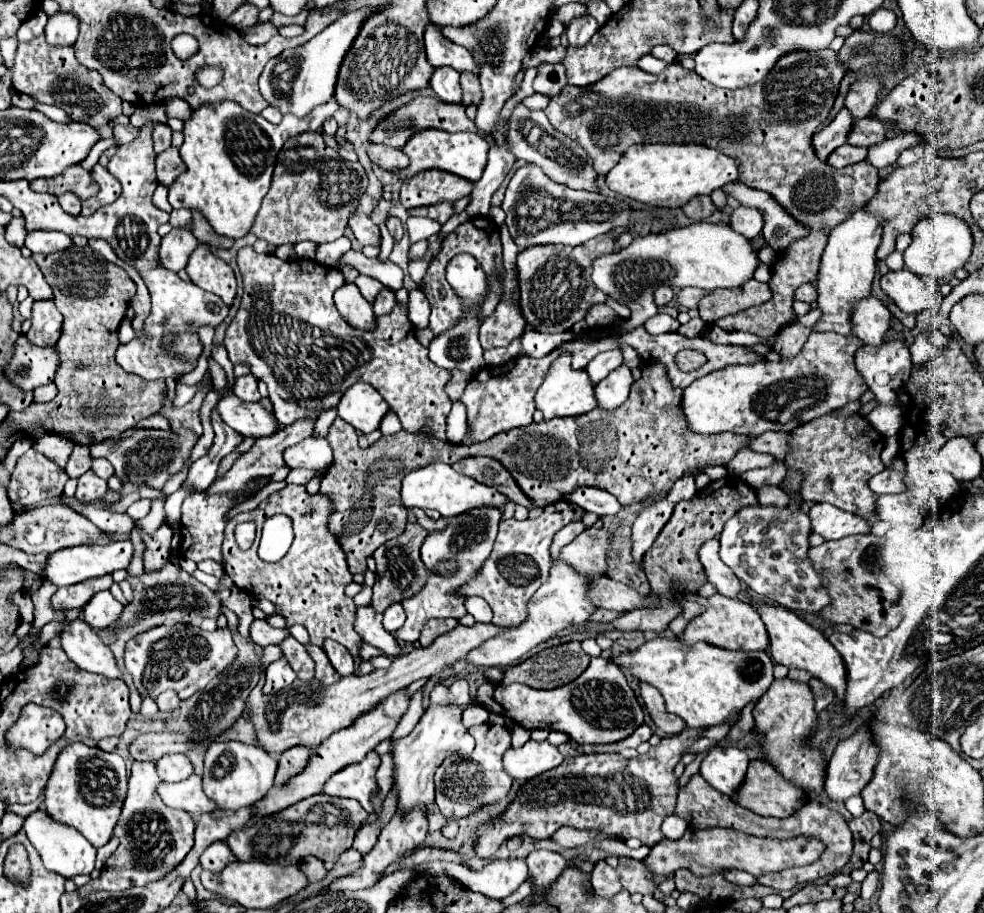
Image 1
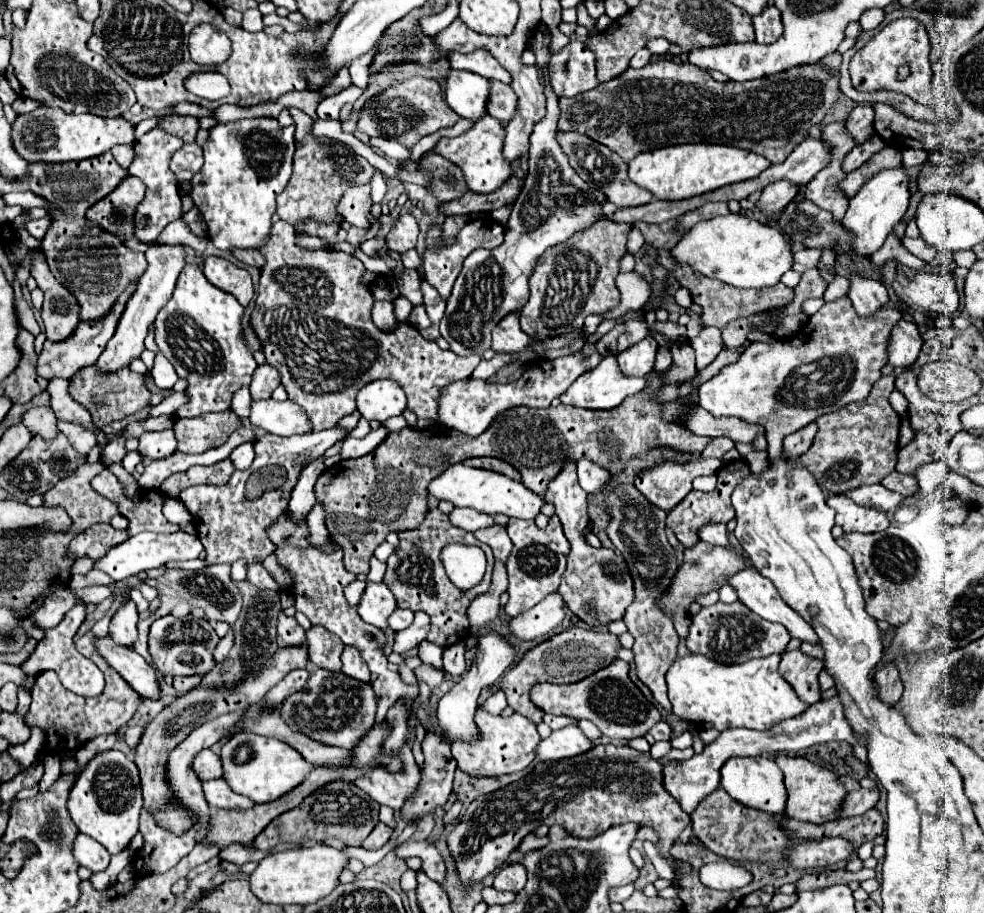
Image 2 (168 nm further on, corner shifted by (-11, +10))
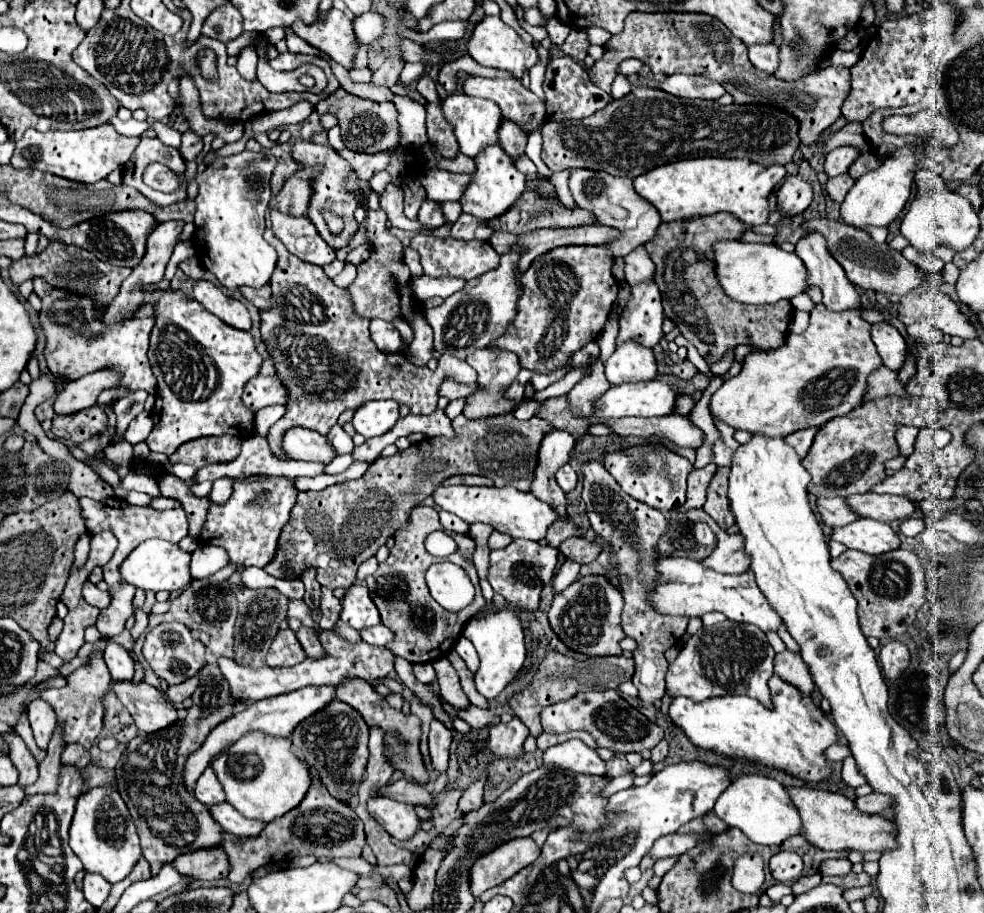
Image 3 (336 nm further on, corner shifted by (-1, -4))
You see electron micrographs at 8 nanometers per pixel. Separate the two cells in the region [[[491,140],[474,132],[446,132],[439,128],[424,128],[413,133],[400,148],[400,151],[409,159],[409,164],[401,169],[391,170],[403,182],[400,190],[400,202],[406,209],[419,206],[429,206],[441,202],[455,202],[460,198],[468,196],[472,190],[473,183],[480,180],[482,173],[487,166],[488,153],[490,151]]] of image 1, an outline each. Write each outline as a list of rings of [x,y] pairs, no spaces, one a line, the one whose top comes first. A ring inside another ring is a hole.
[[[439,128],[419,129],[400,148],[400,151],[408,157],[409,164],[401,169],[393,169],[391,172],[400,178],[400,182],[406,182],[425,170],[445,170],[456,176],[462,176],[466,181],[476,183],[487,166],[490,145],[490,138],[474,132],[453,133],[439,130]]]
[[[437,169],[425,170],[403,183],[399,200],[406,209],[441,202],[453,203],[468,196],[473,187],[473,182],[462,176]]]

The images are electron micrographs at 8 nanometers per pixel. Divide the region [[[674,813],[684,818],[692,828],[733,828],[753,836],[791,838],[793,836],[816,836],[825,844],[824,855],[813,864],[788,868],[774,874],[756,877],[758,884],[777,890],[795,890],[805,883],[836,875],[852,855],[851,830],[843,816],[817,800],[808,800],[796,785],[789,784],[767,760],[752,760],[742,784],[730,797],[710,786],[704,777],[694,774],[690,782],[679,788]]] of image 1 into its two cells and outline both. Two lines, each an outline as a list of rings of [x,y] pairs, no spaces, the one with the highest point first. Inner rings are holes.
[[[764,759],[749,762],[744,781],[736,792],[731,794],[730,800],[754,814],[776,818],[795,815],[797,810],[808,801],[803,792],[796,788],[796,785],[789,784],[782,776],[779,776],[776,769]]]
[[[694,774],[690,778],[690,782],[679,788],[677,794],[677,804],[674,813],[684,818],[692,828],[709,828],[719,826],[721,828],[733,828],[739,832],[745,832],[753,836],[791,838],[793,836],[816,836],[825,844],[824,855],[819,860],[815,860],[813,864],[799,867],[788,868],[774,874],[764,874],[756,877],[758,884],[765,887],[772,887],[777,890],[795,890],[805,883],[813,883],[813,881],[822,878],[822,876],[836,875],[852,855],[853,840],[851,830],[847,821],[843,816],[833,809],[829,809],[827,805],[823,805],[817,800],[808,800],[795,815],[787,818],[765,817],[750,812],[747,808],[735,804],[730,797],[723,794],[710,786],[704,777]]]

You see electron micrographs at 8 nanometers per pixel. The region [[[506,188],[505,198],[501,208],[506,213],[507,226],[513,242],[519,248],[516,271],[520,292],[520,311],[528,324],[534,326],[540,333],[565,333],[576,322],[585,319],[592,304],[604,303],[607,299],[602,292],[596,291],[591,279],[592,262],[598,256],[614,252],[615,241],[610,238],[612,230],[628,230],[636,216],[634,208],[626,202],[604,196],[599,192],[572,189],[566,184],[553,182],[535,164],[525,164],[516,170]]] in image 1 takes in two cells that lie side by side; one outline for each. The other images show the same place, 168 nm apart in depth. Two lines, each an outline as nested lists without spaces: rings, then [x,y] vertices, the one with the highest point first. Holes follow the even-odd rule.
[[[525,164],[522,168],[516,170],[506,188],[505,198],[501,203],[501,208],[506,213],[505,226],[507,226],[513,242],[515,242],[522,251],[533,245],[545,244],[565,244],[568,246],[578,246],[585,244],[588,240],[596,236],[612,232],[612,230],[628,230],[633,222],[632,215],[636,216],[634,208],[630,208],[626,202],[604,196],[599,192],[590,192],[589,190],[572,189],[566,184],[553,182],[546,176],[535,164]]]
[[[606,233],[578,246],[533,245],[519,251],[515,263],[520,292],[519,308],[526,322],[540,333],[565,333],[576,322],[585,319],[592,304],[604,303],[607,296],[593,287],[592,262],[598,256],[614,252],[614,245],[615,241]]]

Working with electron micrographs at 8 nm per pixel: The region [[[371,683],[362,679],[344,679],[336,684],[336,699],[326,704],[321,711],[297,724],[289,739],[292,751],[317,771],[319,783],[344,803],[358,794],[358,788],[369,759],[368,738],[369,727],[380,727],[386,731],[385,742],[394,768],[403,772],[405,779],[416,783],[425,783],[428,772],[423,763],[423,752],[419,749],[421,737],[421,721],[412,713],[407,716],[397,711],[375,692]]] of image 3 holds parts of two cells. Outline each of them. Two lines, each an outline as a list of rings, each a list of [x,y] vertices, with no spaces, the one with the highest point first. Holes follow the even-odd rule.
[[[344,679],[341,683],[336,684],[336,700],[341,700],[349,707],[355,708],[362,719],[365,719],[368,727],[380,727],[386,731],[385,742],[388,751],[387,756],[390,758],[394,768],[403,772],[405,779],[416,783],[425,783],[428,780],[428,772],[423,763],[423,752],[419,749],[419,740],[421,737],[421,721],[412,713],[407,716],[402,711],[397,711],[385,701],[384,697],[375,692],[371,683],[366,683],[362,679]]]
[[[331,700],[321,711],[297,724],[289,739],[292,751],[317,771],[319,783],[344,803],[358,794],[358,788],[369,759],[368,749],[369,727],[355,708],[341,700]]]

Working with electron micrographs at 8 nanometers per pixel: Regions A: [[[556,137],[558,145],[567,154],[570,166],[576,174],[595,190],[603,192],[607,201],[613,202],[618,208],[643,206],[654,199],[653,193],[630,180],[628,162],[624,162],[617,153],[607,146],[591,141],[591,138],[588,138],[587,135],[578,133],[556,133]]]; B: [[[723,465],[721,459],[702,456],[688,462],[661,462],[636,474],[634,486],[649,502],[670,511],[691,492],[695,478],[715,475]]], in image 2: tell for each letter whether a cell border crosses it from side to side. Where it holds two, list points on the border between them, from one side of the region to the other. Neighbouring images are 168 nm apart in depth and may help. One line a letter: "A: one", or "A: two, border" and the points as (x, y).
A: one
B: one

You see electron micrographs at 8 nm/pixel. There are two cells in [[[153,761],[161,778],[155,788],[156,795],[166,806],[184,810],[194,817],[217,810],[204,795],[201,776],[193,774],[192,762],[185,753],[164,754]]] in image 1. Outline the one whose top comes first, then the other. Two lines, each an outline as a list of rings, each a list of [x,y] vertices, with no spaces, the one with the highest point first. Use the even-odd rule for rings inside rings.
[[[185,753],[164,754],[153,761],[161,781],[180,782],[193,773],[192,762]]]
[[[193,773],[180,782],[161,781],[155,791],[166,806],[184,810],[194,817],[217,810],[217,806],[204,795],[201,776]]]

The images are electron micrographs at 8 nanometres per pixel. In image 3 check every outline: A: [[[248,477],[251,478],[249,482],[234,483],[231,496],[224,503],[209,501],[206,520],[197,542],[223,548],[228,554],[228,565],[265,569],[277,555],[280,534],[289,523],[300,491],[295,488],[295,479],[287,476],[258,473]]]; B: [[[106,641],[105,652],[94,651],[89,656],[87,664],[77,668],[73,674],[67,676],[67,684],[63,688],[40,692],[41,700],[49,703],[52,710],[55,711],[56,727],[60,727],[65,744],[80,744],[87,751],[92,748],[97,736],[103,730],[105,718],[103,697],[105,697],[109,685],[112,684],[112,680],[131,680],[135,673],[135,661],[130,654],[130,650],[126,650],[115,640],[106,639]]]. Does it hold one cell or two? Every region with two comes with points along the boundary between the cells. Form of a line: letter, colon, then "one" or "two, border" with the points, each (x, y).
A: one
B: two, border (104, 652), (103, 659), (112, 679)

